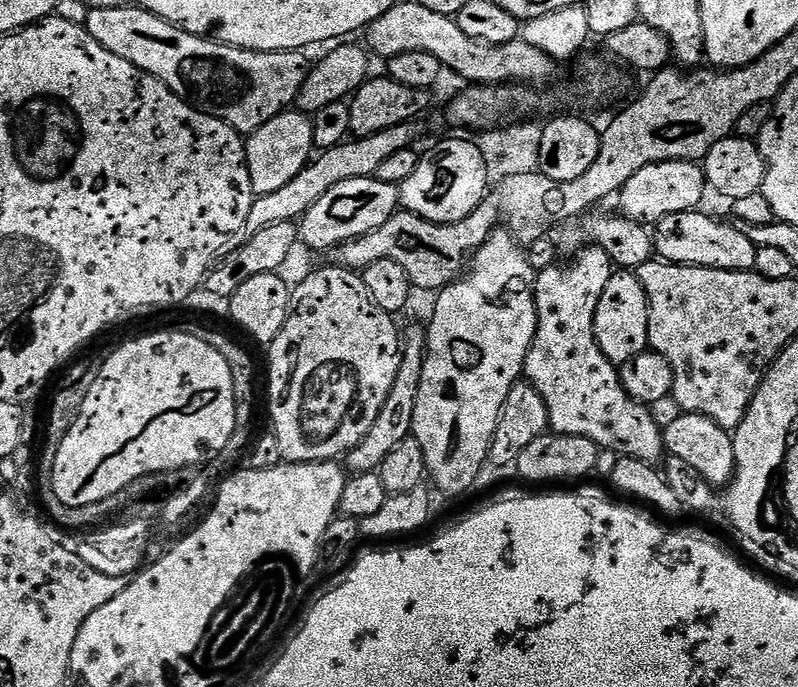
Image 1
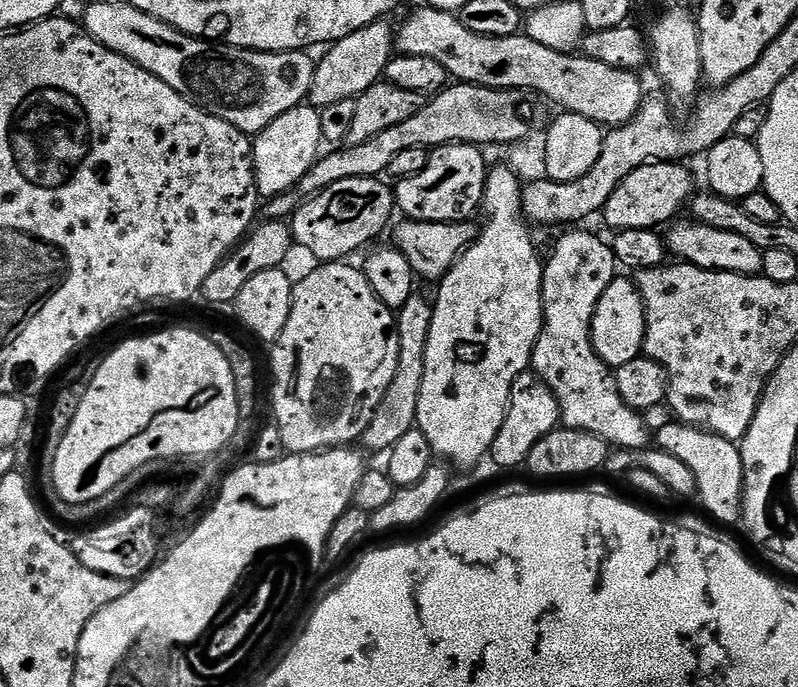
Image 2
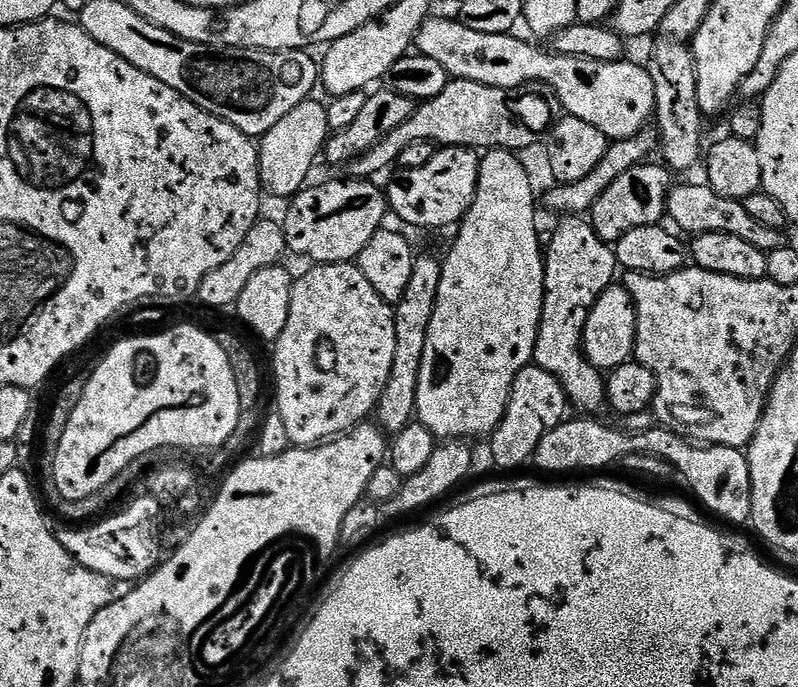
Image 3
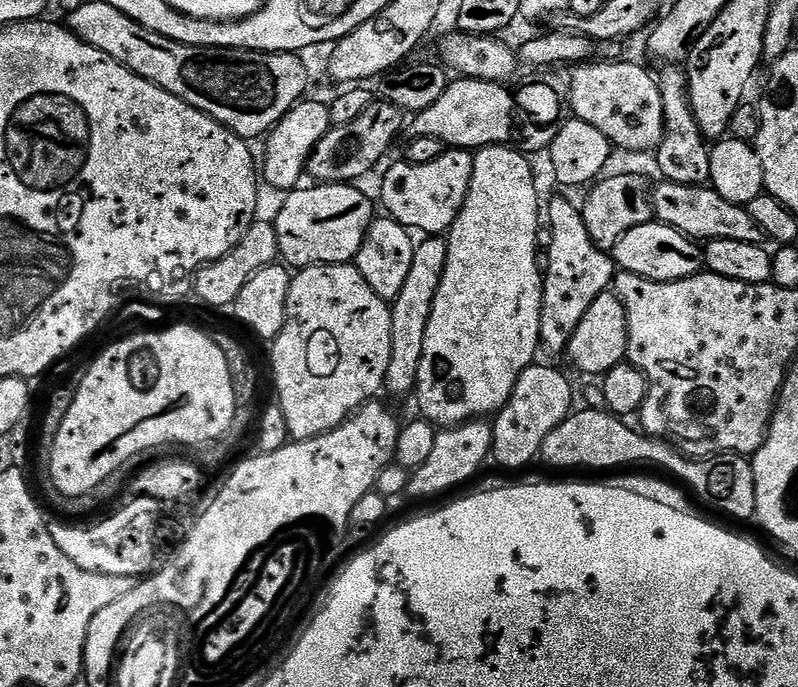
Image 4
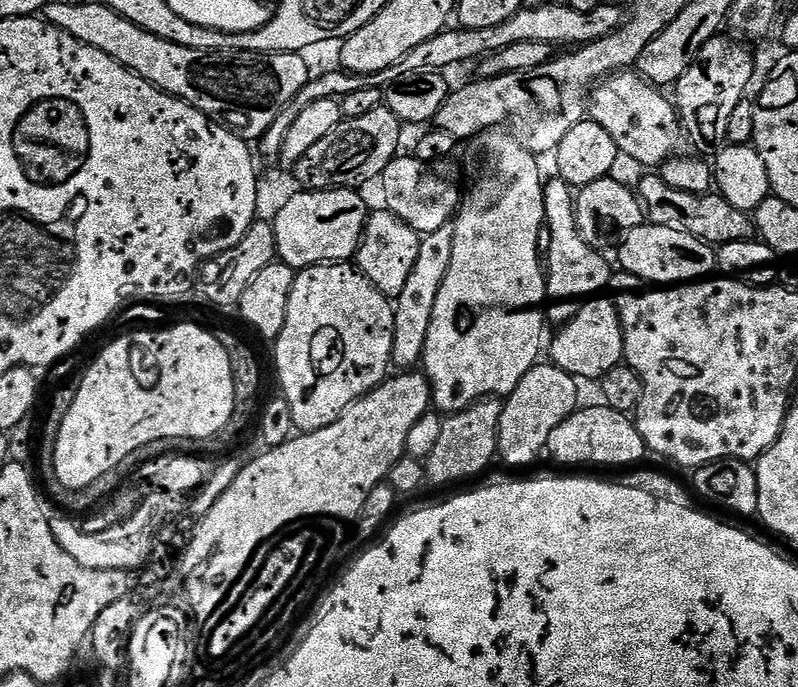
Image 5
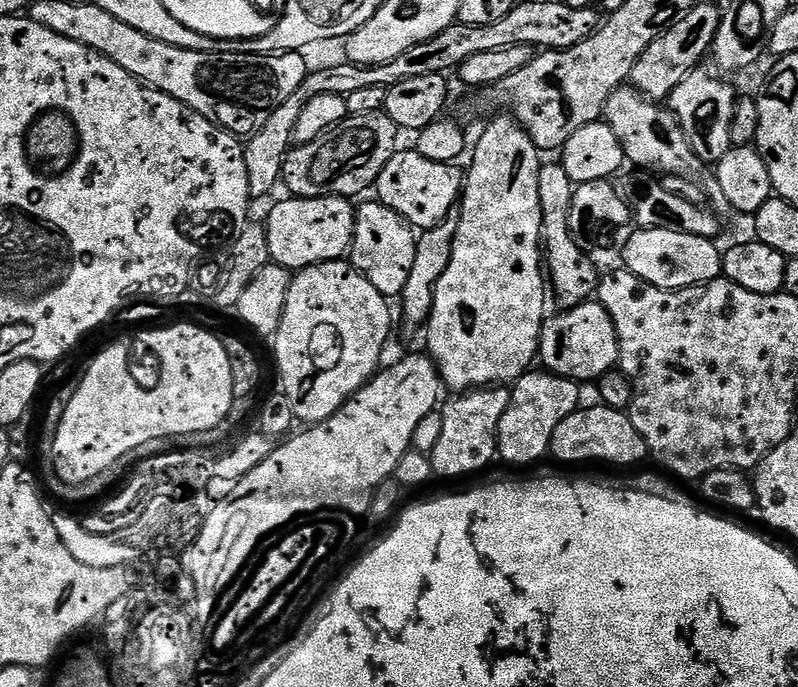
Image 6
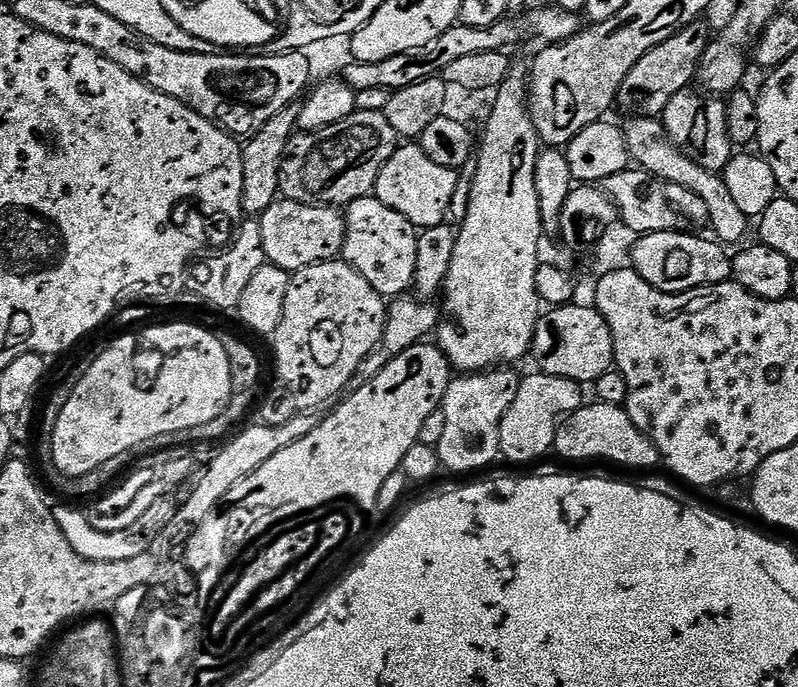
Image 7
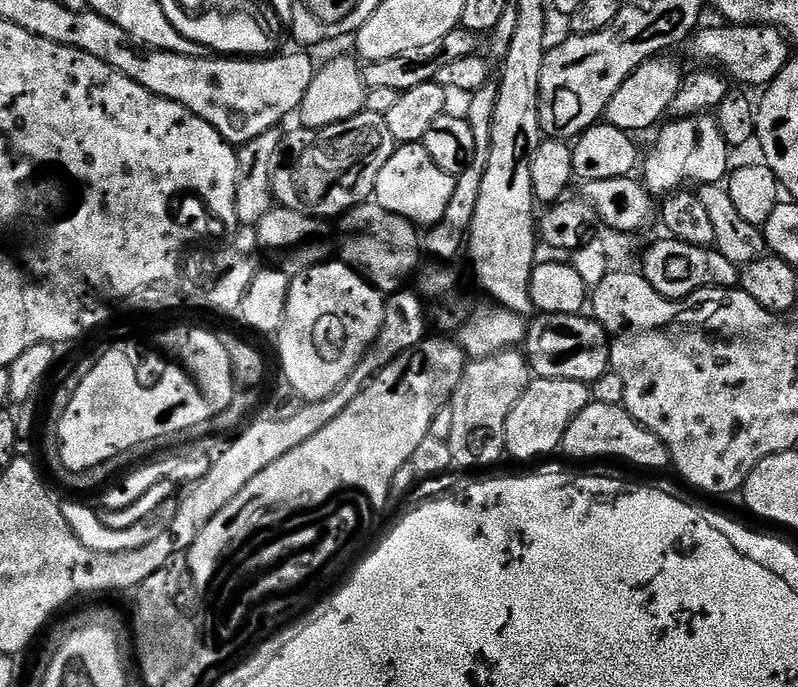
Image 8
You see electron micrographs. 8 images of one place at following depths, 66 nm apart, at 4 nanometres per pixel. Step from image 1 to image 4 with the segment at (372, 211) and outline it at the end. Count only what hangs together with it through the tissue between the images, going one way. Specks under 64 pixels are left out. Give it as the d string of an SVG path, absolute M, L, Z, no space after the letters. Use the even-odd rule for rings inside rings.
M316 182L311 186L313 188L300 186L289 191L280 213L274 216L279 259L296 270L308 268L311 264L347 264L355 261L374 219L371 198L352 182Z

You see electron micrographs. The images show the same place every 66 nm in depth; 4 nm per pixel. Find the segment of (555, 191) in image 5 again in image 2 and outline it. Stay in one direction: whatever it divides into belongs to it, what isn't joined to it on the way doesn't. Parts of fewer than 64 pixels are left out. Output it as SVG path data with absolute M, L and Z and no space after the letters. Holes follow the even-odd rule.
M576 230L565 231L568 233L557 242L552 257L549 260L547 257L544 264L542 282L544 325L532 351L530 368L544 379L546 386L550 386L550 390L554 390L554 398L558 398L560 423L563 427L594 434L613 449L627 448L630 452L638 452L649 447L650 431L643 424L641 413L622 402L613 369L609 368L606 362L602 362L602 358L598 358L592 345L592 319L594 310L598 310L598 298L602 298L606 286L610 286L610 282L618 275L616 254L609 241L607 244L606 241L599 240L594 233L572 231Z

